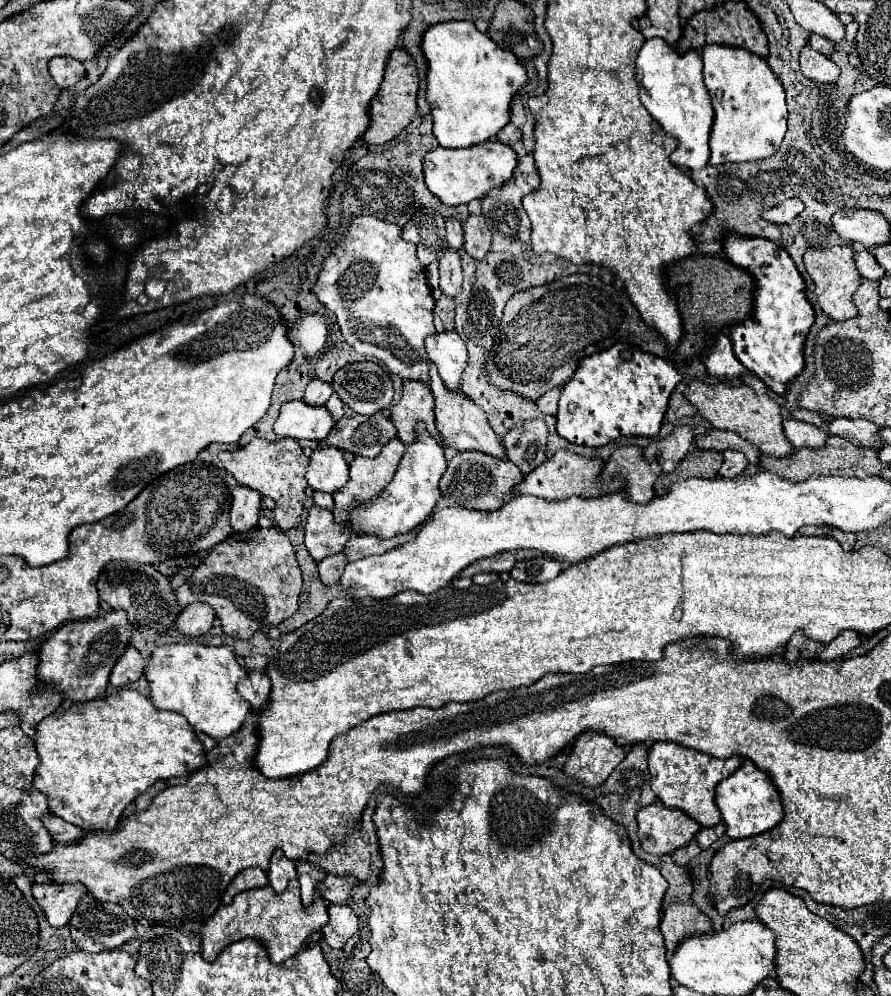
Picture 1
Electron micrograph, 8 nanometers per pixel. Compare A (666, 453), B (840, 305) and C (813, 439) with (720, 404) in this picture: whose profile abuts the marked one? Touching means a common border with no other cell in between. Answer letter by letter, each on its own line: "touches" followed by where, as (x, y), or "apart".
A: apart
B: apart
C: touches (785, 435)

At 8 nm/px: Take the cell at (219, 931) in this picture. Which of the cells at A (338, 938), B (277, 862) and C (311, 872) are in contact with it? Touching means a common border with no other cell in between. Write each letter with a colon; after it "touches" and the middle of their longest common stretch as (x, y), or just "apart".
A: touches (328, 917)
B: touches (281, 889)
C: touches (300, 895)

